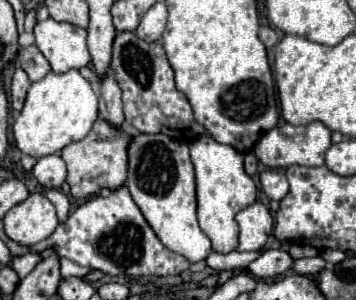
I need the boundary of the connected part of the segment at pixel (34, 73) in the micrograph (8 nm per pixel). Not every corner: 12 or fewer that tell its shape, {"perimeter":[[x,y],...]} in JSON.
{"perimeter":[[37,46],[21,48],[17,66],[31,82],[51,70]]}

